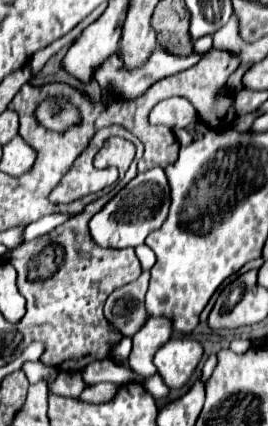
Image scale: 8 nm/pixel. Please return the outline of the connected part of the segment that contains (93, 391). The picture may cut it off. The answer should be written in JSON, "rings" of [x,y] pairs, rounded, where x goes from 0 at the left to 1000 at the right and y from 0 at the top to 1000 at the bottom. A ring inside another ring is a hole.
{"rings":[[[347,901],[302,920],[295,939],[310,939],[310,944],[399,944],[422,934],[429,915],[437,915],[429,901]]]}

